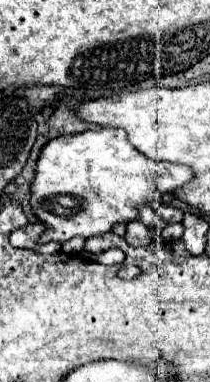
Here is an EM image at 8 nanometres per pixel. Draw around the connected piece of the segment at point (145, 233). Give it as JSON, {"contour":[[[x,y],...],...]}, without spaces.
{"contour":[[[131,221],[127,223],[127,233],[125,233],[125,241],[133,247],[149,247],[155,241],[155,233],[151,231],[151,227],[147,227],[141,221]]]}

